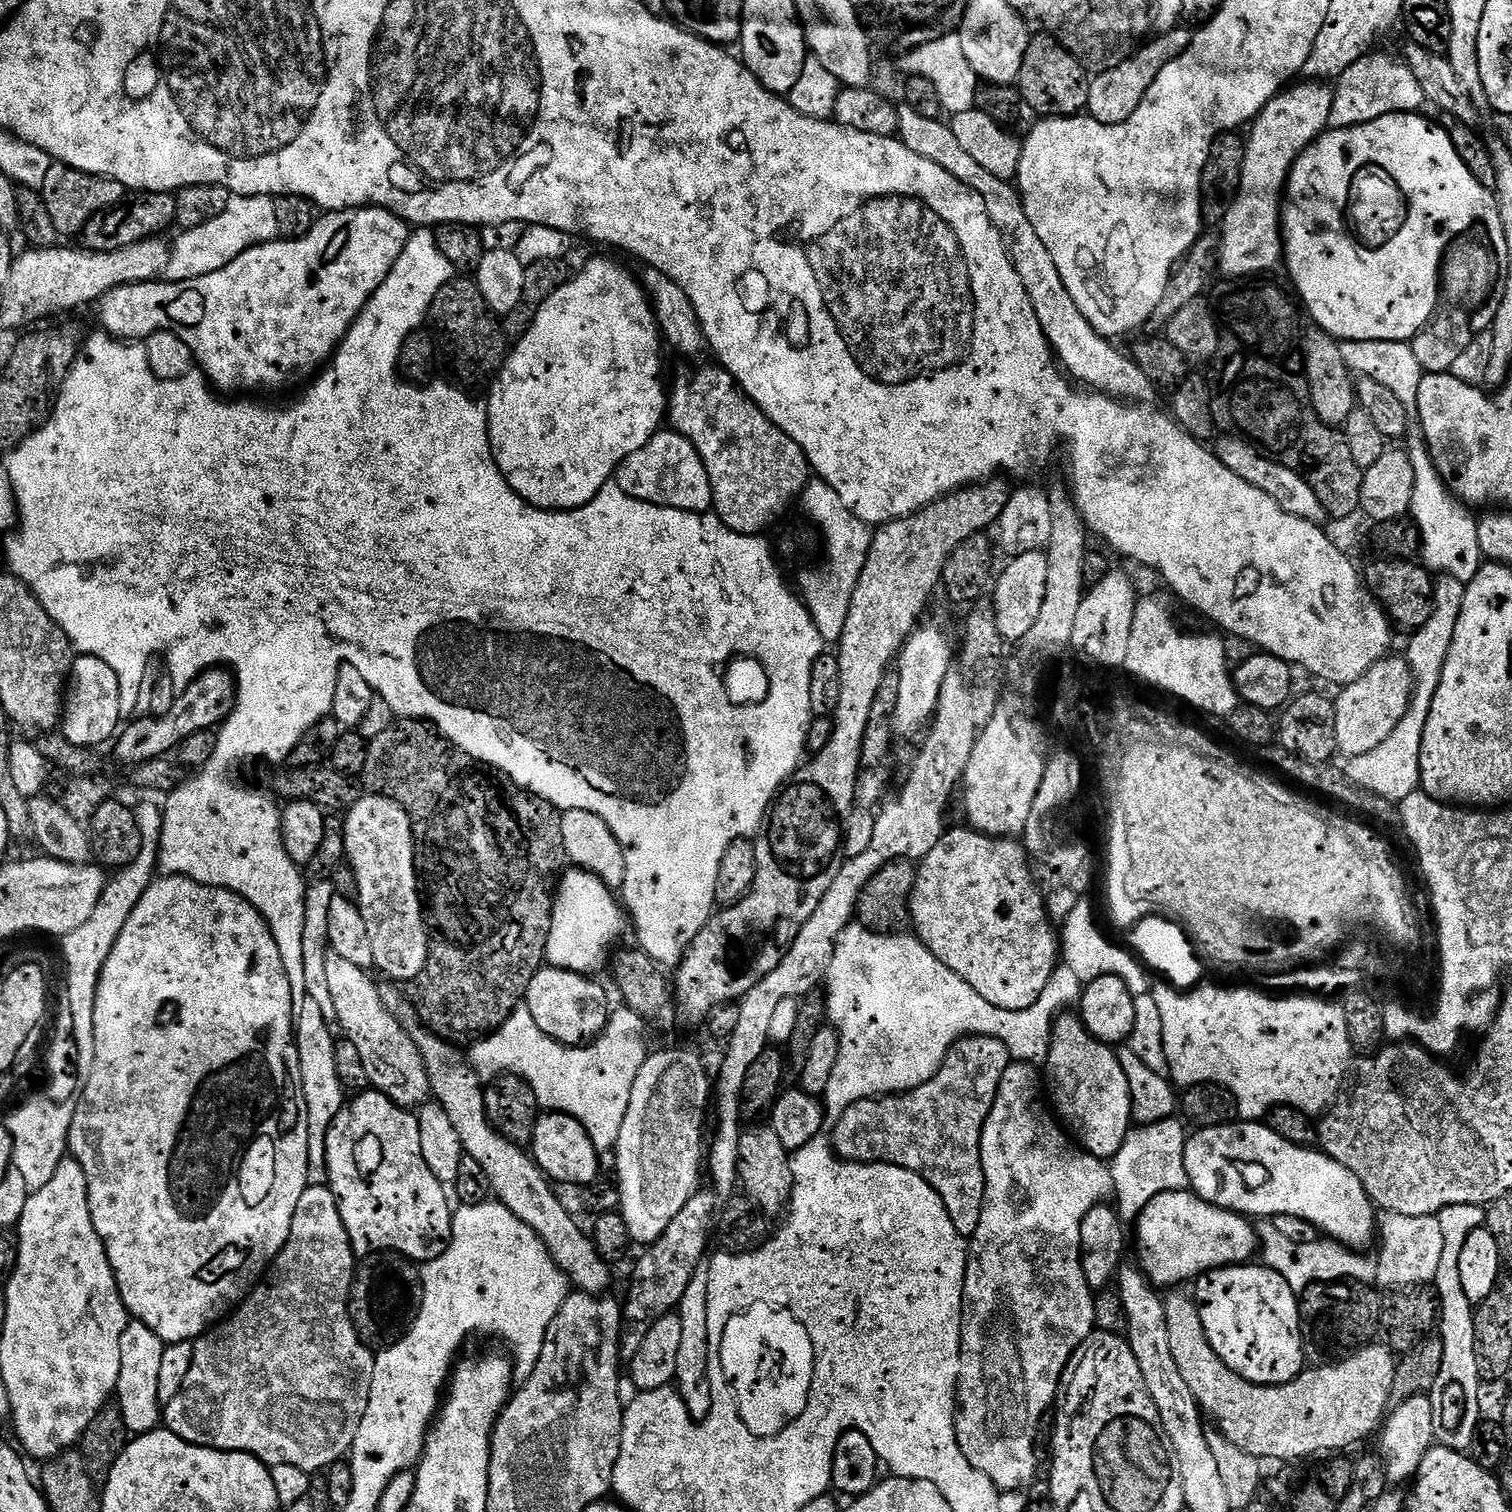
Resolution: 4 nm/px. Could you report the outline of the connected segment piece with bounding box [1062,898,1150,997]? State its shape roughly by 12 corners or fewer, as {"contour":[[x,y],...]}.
{"contour":[[1088,898],[1063,921],[1063,959],[1082,982],[1117,976],[1150,992],[1145,965],[1111,944]]}

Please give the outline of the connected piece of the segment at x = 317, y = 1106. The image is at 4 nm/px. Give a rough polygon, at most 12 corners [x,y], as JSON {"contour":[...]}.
{"contour":[[312,999],[299,1001],[296,1045],[310,1118],[311,1163],[328,1159],[346,1106],[337,1037]]}

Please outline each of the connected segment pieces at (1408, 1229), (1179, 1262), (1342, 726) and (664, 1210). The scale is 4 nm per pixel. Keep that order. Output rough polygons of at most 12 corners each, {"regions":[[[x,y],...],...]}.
{"regions":[[[1436,1216],[1379,1221],[1376,1284],[1428,1286],[1444,1245]],[[1191,1190],[1160,1192],[1135,1225],[1139,1267],[1180,1286],[1249,1263],[1253,1221]],[[1389,654],[1334,700],[1336,752],[1370,754],[1412,701],[1411,664]],[[653,1051],[614,1149],[649,1246],[701,1187],[710,1076]]]}

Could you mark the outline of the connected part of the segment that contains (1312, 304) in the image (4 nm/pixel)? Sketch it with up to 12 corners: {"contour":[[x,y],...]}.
{"contour":[[1424,114],[1325,131],[1282,205],[1295,295],[1410,342],[1495,195]]}

